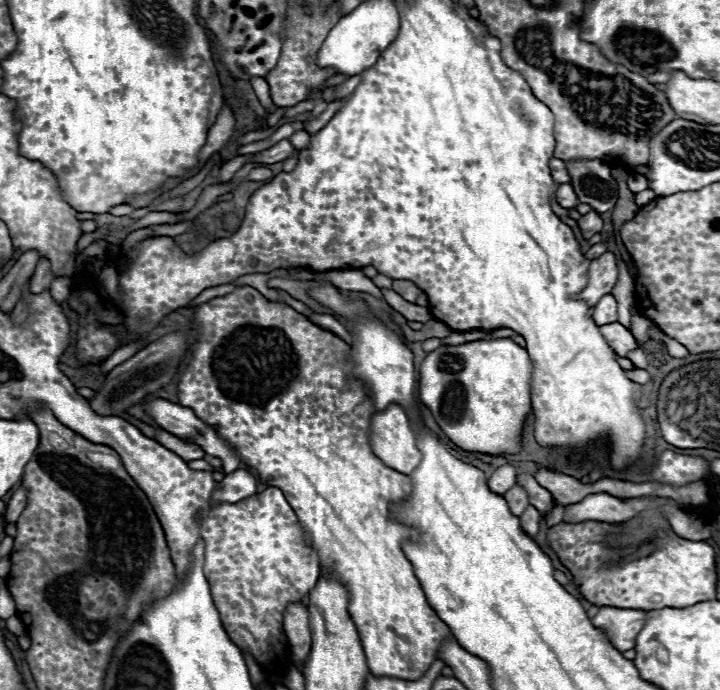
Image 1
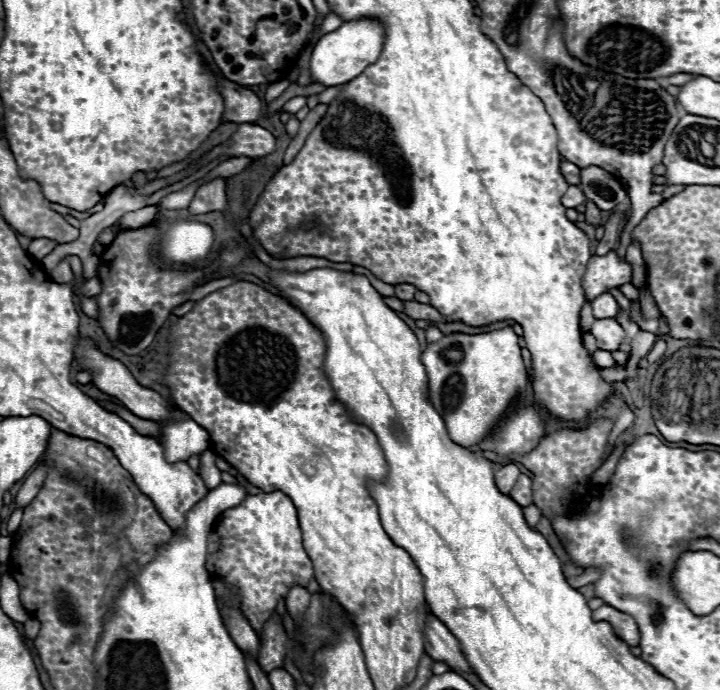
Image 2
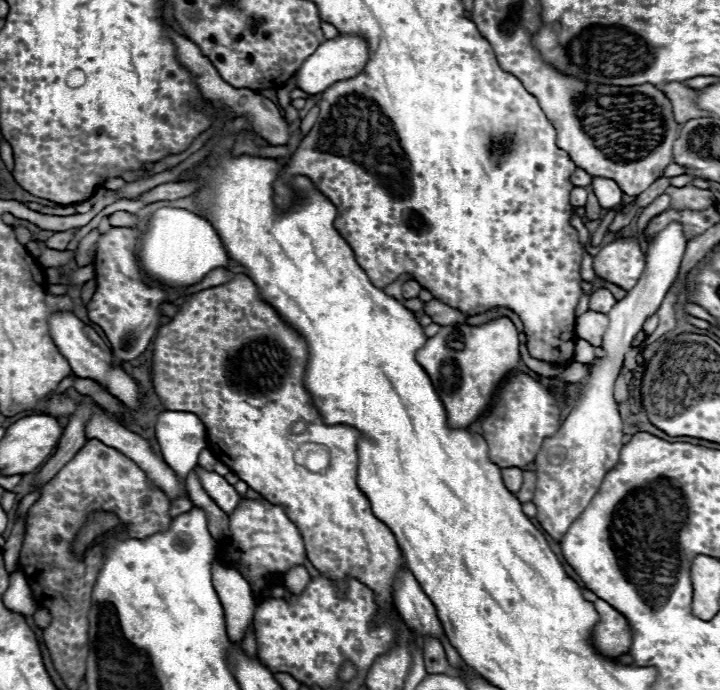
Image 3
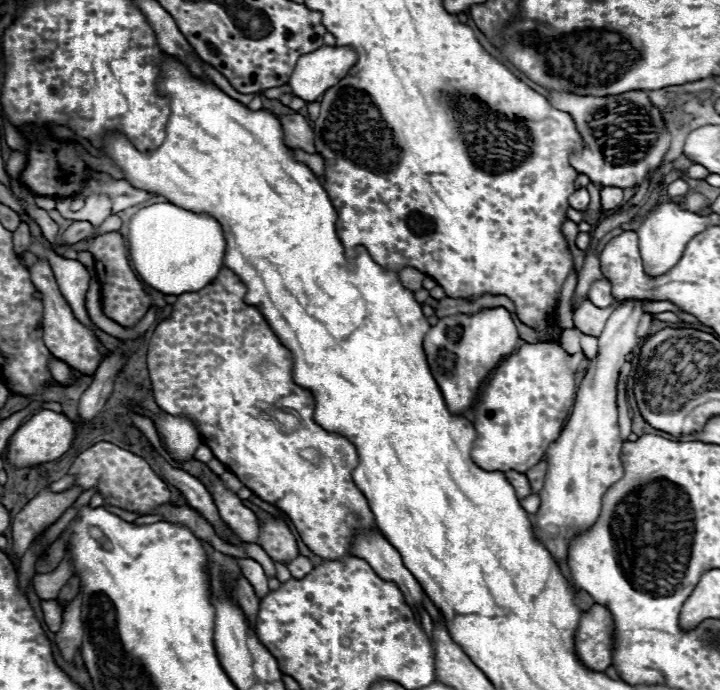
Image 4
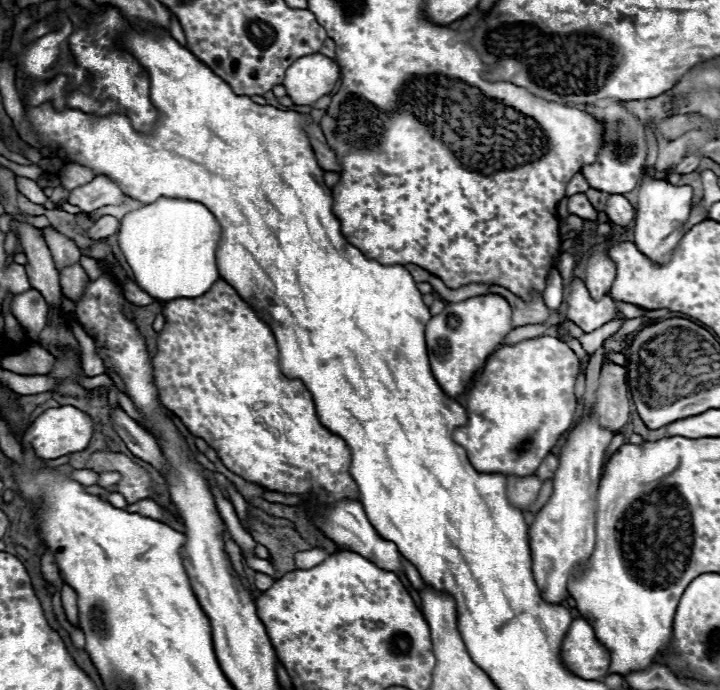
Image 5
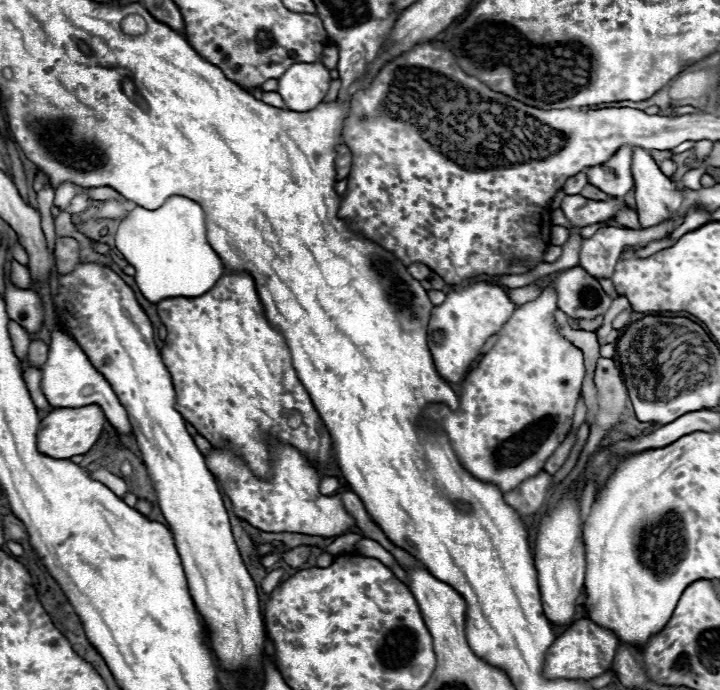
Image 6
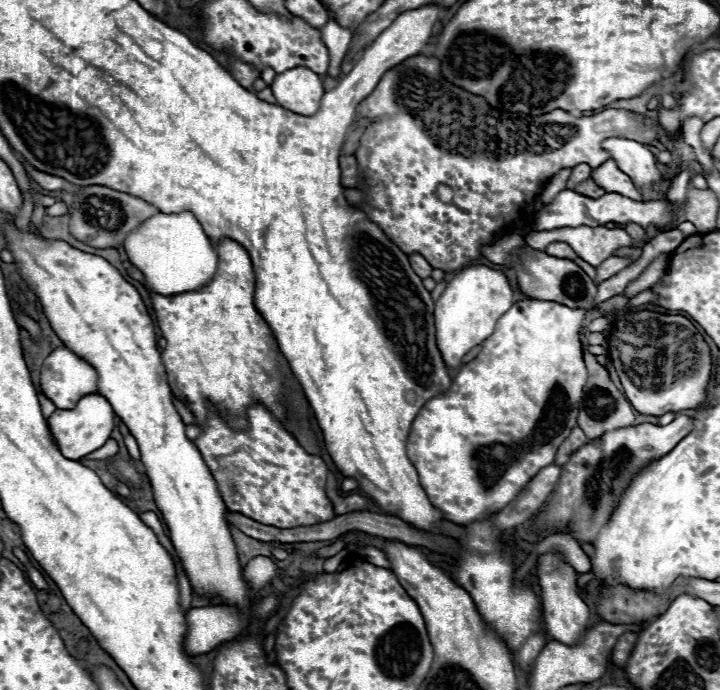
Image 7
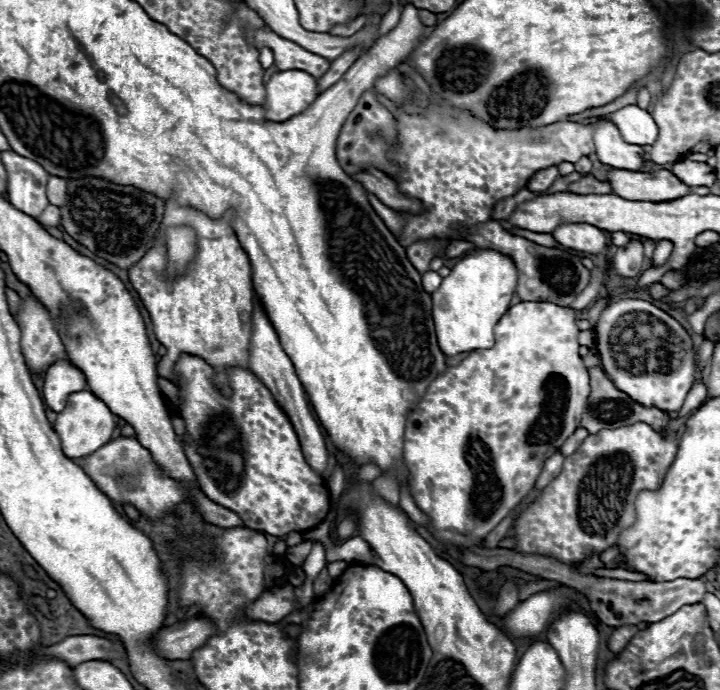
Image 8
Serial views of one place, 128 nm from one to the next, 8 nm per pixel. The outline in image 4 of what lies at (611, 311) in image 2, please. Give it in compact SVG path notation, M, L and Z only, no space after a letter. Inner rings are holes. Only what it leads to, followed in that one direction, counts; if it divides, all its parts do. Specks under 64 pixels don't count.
M606 278L592 282L590 292L588 292L588 300L590 300L594 306L598 306L598 308L610 306L612 302L616 302L616 300L612 298L612 294L610 294L610 286L612 286L612 284L610 284L610 280L606 280Z

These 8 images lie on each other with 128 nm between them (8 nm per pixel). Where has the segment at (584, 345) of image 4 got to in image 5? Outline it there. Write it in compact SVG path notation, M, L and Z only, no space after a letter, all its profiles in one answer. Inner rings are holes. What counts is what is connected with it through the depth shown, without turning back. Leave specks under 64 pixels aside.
M614 319L593 332L583 334L578 337L578 340L590 355L602 345L605 339L617 332L623 323L624 319Z

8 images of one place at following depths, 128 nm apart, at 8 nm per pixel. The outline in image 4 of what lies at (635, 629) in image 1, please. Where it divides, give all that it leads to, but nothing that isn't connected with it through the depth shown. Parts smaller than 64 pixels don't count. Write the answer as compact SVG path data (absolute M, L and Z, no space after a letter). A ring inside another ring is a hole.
M592 606L582 614L574 634L574 648L588 670L604 672L612 664L612 632L612 618L604 606Z

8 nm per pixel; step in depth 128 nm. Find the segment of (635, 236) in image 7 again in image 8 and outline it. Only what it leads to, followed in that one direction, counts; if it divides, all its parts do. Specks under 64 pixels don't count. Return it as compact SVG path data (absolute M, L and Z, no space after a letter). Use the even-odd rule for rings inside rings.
M630 240L628 246L618 248L612 260L612 270L620 278L636 278L642 272L642 266L644 266L644 246L640 240Z

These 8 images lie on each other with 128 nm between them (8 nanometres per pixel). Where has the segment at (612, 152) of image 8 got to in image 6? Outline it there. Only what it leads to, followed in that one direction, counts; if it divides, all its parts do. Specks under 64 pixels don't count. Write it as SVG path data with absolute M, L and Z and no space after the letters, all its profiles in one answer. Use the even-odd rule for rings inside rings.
M632 148L630 168L636 184L636 212L640 226L650 228L676 216L684 194L680 194L674 182L660 172L658 164L644 148Z

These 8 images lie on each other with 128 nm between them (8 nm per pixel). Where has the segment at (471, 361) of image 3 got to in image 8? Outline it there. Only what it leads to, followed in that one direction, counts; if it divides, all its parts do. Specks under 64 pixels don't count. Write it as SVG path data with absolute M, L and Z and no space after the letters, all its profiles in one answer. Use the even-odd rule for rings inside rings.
M478 248L464 254L442 280L440 288L432 292L432 318L440 350L446 356L454 356L460 352L492 348L492 328L510 308L516 282L518 270L510 256L492 248Z

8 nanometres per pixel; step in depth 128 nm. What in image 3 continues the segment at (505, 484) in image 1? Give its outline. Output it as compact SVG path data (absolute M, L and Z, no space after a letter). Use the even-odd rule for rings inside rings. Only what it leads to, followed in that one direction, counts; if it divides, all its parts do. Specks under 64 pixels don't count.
M504 468L502 478L504 478L504 484L510 492L516 494L522 488L522 470L520 468Z

